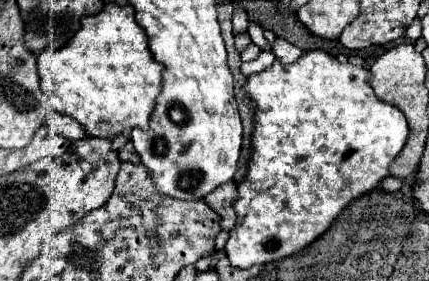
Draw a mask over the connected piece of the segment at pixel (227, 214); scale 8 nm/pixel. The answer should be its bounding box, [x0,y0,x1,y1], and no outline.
[207,182,237,230]

